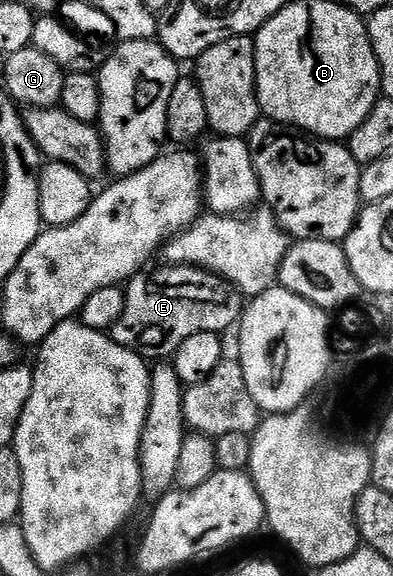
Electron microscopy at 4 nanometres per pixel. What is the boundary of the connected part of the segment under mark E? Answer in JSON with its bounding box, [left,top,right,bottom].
[110,266,246,362]

